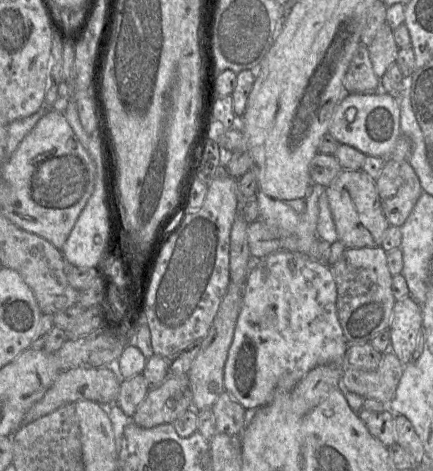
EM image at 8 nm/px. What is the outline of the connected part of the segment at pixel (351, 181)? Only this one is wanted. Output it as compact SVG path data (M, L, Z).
M342 170L325 189L338 240L346 249L380 246L390 225L381 207L375 179L362 170Z

